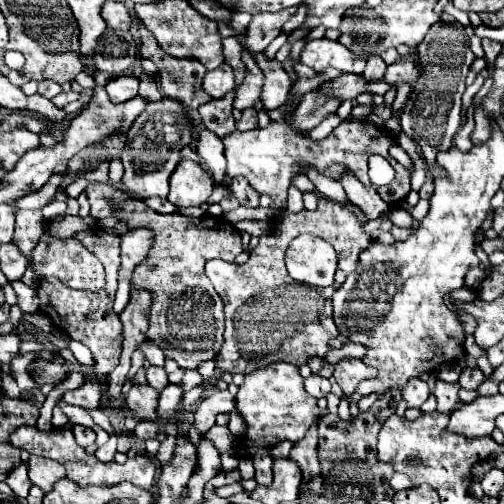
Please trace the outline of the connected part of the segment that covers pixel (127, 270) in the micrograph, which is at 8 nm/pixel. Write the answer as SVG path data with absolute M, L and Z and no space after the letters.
M139 228L121 236L121 265L119 269L119 288L115 292L113 310L119 314L129 300L129 284L135 267L146 257L153 243L151 230Z

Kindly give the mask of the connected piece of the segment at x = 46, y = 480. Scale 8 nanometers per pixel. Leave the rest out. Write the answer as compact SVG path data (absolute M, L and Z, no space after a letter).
M41 456L29 458L29 478L43 492L49 492L53 484L63 476L65 476L65 468L59 462L51 458L41 458Z

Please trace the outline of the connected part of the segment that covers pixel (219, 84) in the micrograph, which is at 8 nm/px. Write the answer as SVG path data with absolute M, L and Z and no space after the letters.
M221 64L217 70L211 70L205 74L203 88L207 94L213 98L223 98L225 94L235 90L235 78L233 78L233 68L227 64Z

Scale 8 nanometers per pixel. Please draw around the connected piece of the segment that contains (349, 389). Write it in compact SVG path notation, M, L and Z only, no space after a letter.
M345 358L335 364L333 376L335 376L335 382L341 386L341 390L347 396L353 396L353 392L361 380L369 380L369 378L377 376L377 368L371 368L357 358Z

